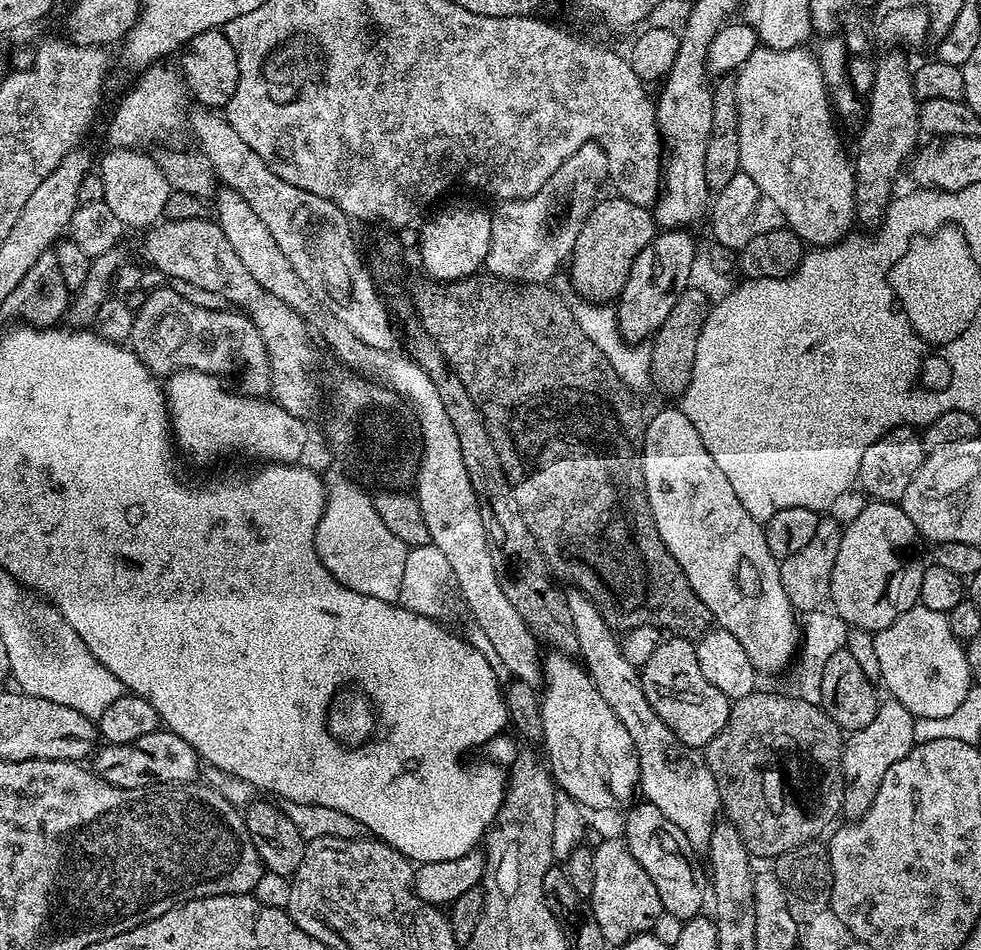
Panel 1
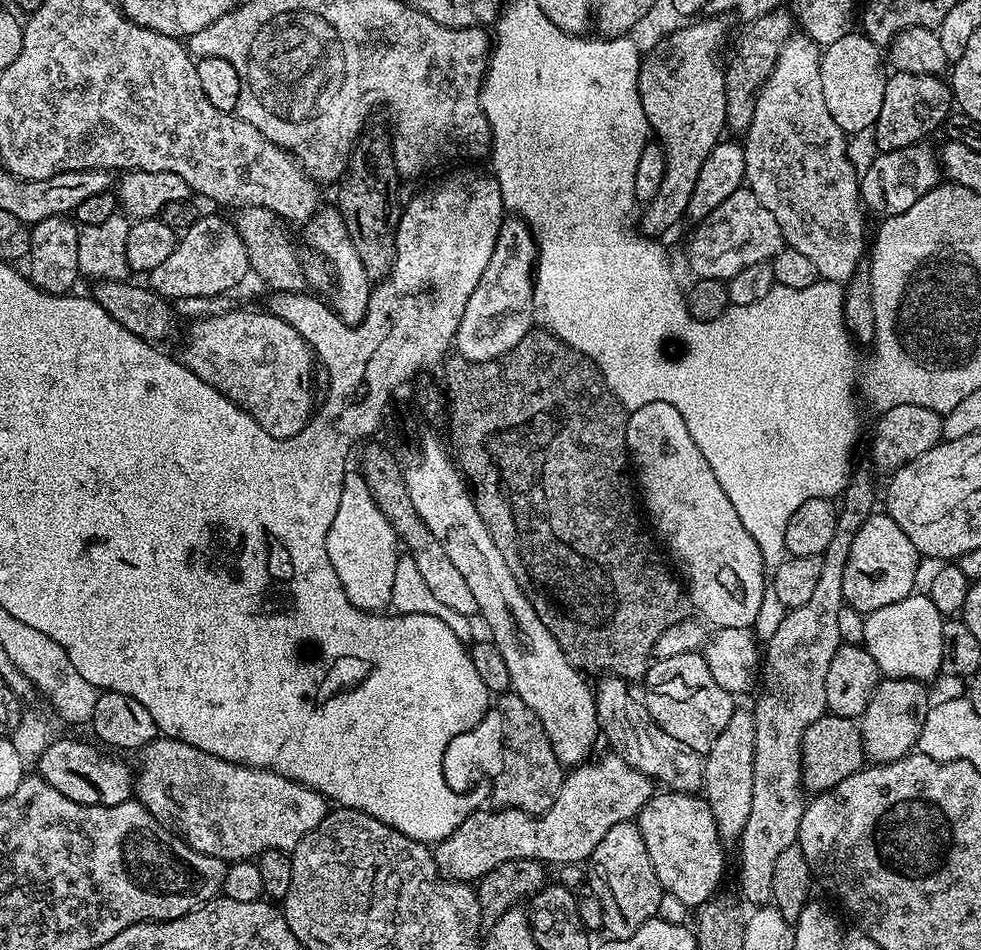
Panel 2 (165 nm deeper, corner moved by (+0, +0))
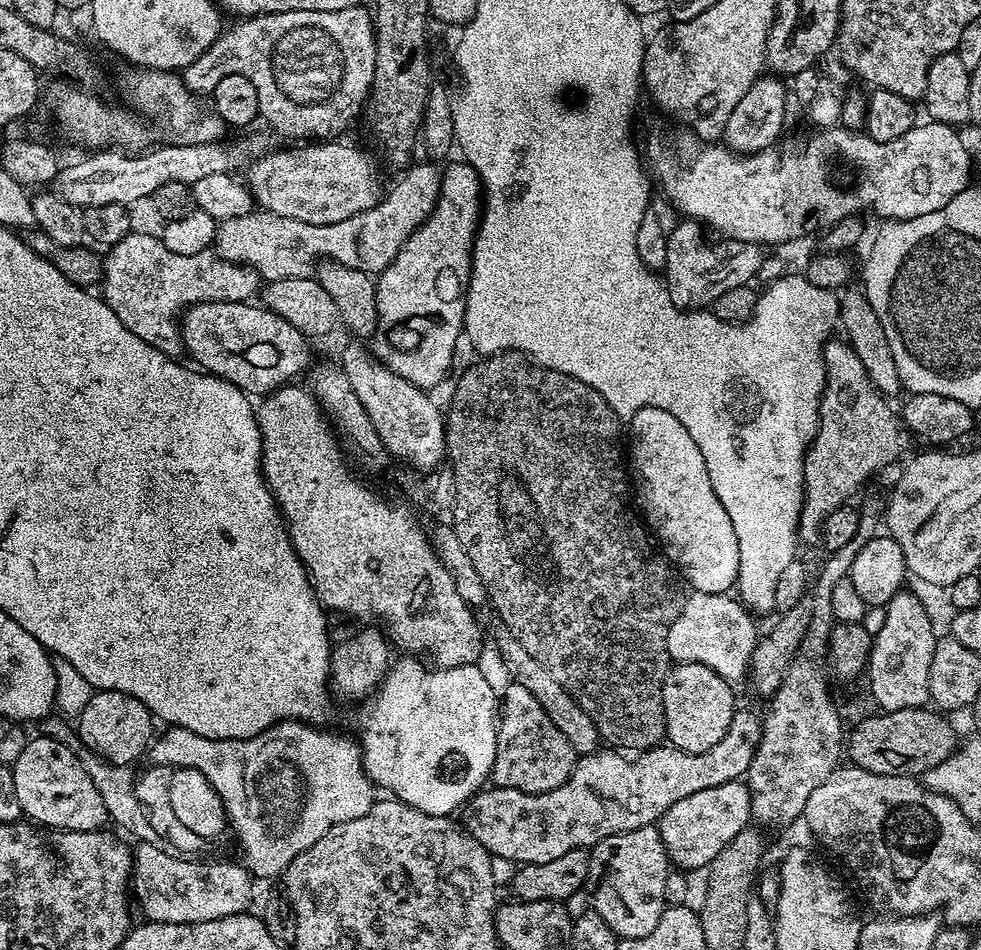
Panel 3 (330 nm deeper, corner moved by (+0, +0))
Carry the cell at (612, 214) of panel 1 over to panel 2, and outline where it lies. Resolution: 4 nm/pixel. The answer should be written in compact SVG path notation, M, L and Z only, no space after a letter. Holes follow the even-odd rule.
M724 18L704 19L685 23L688 24L685 28L676 28L669 36L662 37L649 52L643 53L640 62L638 94L642 110L646 114L649 129L654 133L655 139L667 149L664 181L660 184L656 197L643 209L642 232L648 238L663 237L663 232L670 231L680 219L682 221L685 219L690 206L690 194L694 194L694 182L698 182L702 162L710 158L710 150L714 150L714 146L721 143L726 132L726 78L724 77L726 64L724 60L720 61L720 51L728 40L726 34L728 24Z

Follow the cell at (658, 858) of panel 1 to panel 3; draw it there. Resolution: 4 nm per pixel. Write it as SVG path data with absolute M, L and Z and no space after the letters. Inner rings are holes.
M735 780L722 786L714 786L714 790L698 790L698 794L690 794L690 798L682 798L682 802L674 802L666 814L658 821L660 837L668 851L668 859L677 869L707 869L714 857L744 828L749 827L752 820L752 795L748 793L747 783Z

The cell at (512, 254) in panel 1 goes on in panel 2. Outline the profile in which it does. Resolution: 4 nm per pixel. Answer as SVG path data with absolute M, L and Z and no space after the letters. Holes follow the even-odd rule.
M518 218L505 219L494 252L463 310L454 341L457 355L474 364L492 361L508 353L533 329L532 281L537 251L537 239L528 225Z

